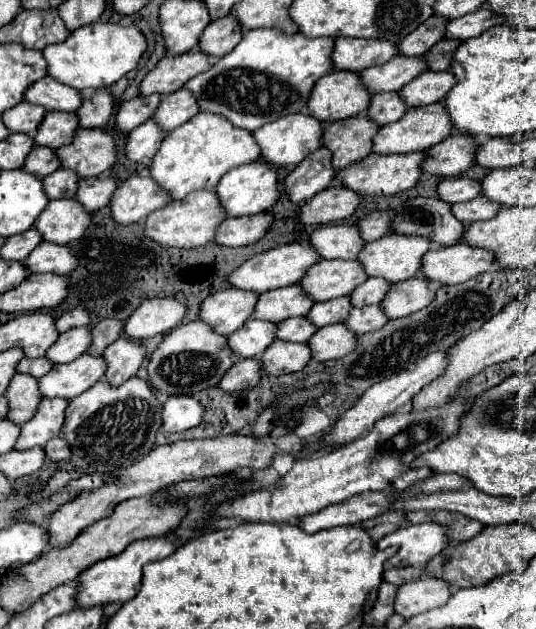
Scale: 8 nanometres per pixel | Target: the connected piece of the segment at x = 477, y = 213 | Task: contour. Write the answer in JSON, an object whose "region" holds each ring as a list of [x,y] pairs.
{"region":[[[477,197],[467,203],[455,203],[451,209],[453,209],[453,215],[467,225],[473,221],[483,221],[483,219],[495,217],[497,211],[501,209],[501,203],[491,201],[487,197]]]}

